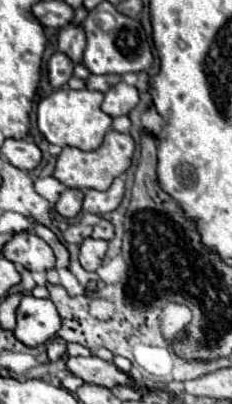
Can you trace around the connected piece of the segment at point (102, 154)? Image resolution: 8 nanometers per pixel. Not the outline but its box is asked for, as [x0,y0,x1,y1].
[53,131,135,191]

